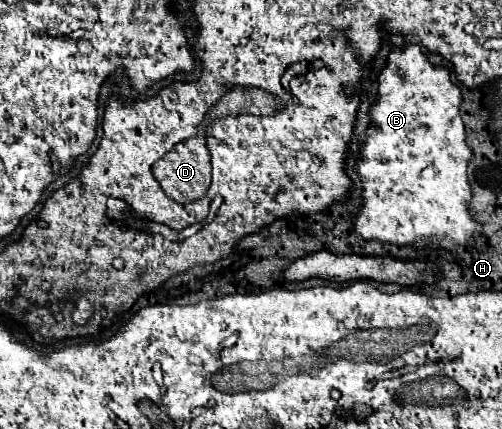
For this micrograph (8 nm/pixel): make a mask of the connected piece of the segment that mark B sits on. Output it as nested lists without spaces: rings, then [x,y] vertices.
[[[409,45],[405,49],[393,49],[391,51],[387,67],[379,75],[379,99],[377,99],[377,103],[369,111],[373,123],[367,129],[367,143],[363,145],[361,159],[357,161],[359,177],[361,177],[361,183],[363,183],[363,197],[365,197],[365,201],[363,201],[363,207],[359,211],[359,217],[353,219],[353,225],[355,225],[355,231],[363,239],[381,239],[381,241],[393,243],[393,245],[409,245],[417,237],[433,237],[433,235],[435,237],[449,237],[449,239],[453,239],[457,243],[467,243],[471,239],[481,239],[483,237],[481,225],[471,217],[469,207],[467,207],[467,201],[471,199],[471,187],[469,187],[469,181],[467,181],[467,163],[473,157],[473,153],[471,153],[471,149],[465,143],[465,125],[463,125],[463,121],[459,117],[459,105],[461,105],[461,91],[459,91],[459,87],[455,87],[451,83],[449,71],[443,69],[443,67],[433,67],[429,63],[429,59],[425,57],[425,53],[421,51],[421,47]]]

